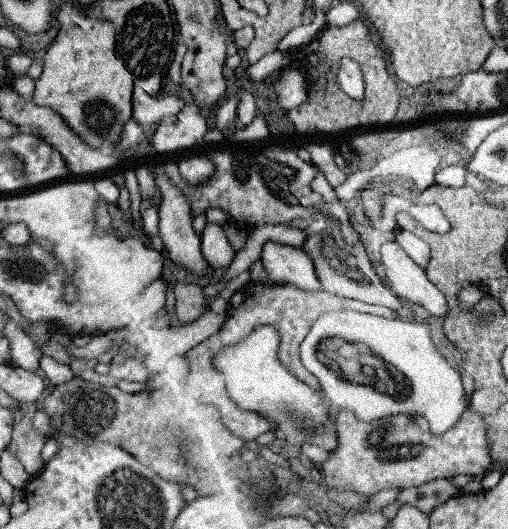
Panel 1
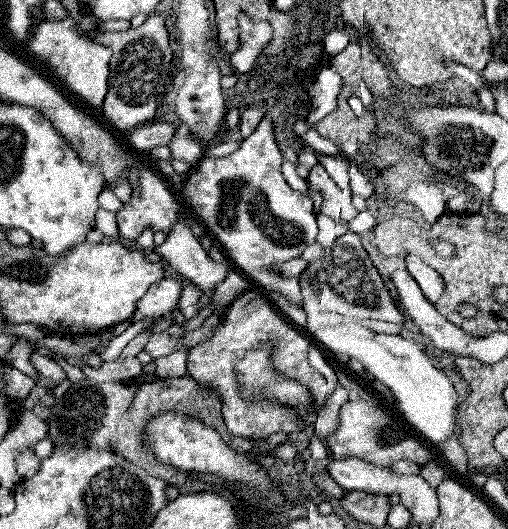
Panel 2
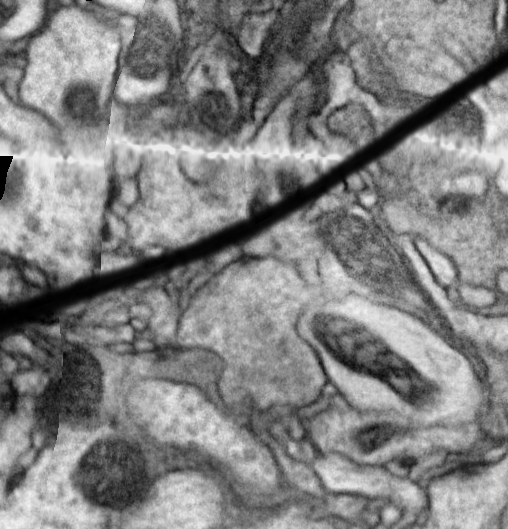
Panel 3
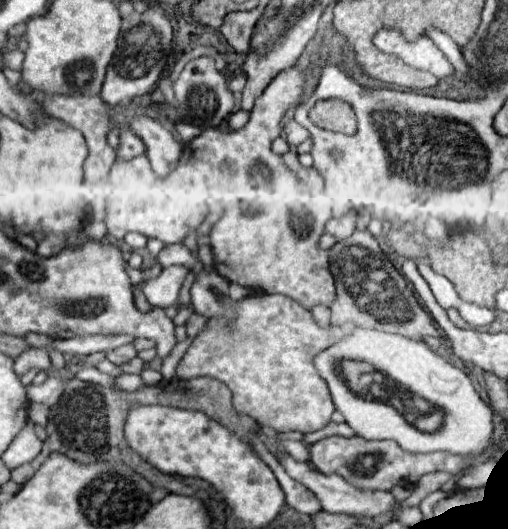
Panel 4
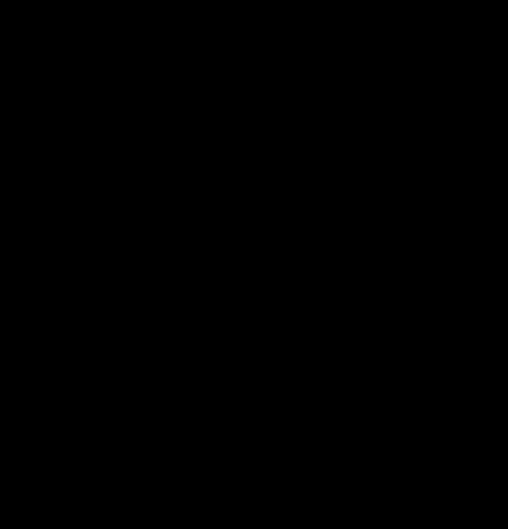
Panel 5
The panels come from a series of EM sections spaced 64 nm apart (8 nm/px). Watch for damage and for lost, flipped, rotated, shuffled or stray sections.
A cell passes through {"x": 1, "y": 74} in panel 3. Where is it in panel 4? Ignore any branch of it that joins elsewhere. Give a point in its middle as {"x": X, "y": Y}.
{"x": 15, "y": 60}

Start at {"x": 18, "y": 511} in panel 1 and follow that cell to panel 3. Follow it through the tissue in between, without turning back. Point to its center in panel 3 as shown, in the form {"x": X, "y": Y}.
{"x": 1, "y": 488}

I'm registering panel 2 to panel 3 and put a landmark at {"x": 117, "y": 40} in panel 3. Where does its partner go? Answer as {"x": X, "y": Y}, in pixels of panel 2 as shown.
{"x": 108, "y": 46}

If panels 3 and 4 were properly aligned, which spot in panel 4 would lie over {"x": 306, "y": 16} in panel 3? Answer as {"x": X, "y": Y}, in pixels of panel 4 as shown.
{"x": 294, "y": 10}

